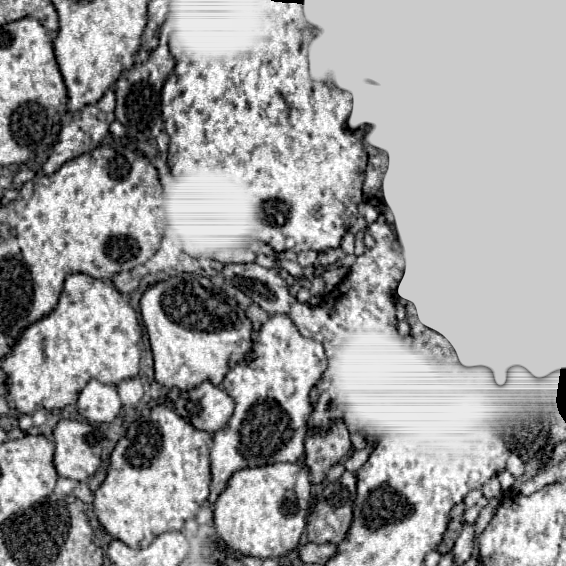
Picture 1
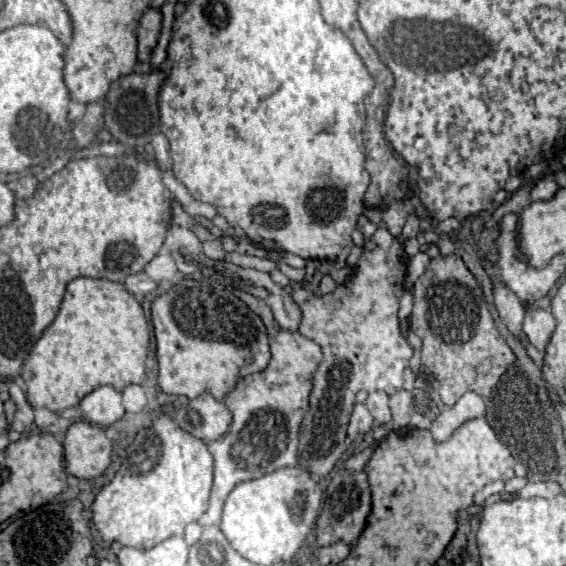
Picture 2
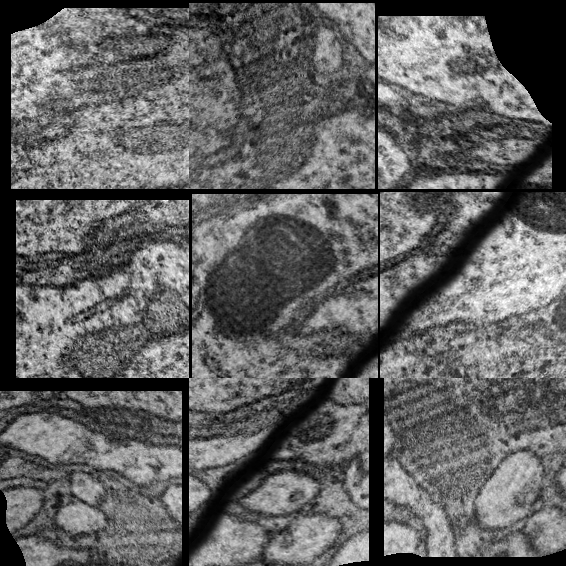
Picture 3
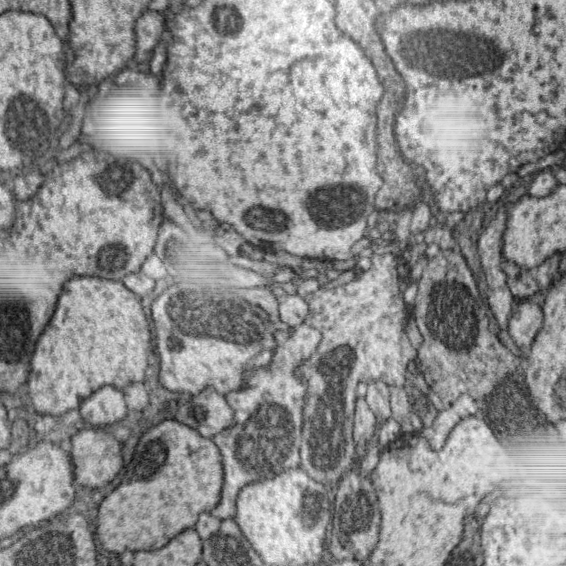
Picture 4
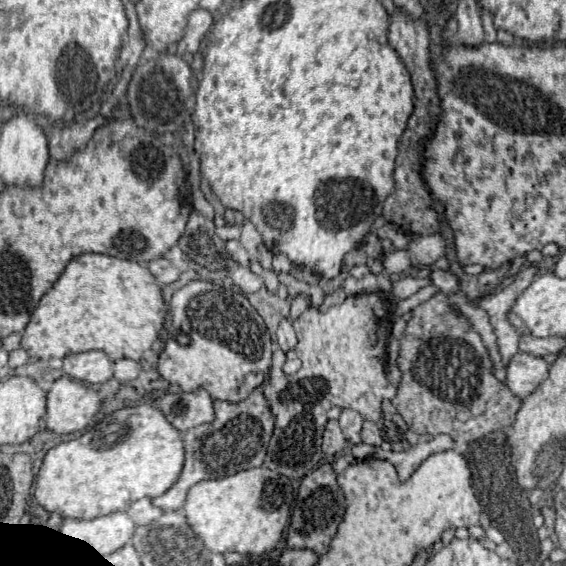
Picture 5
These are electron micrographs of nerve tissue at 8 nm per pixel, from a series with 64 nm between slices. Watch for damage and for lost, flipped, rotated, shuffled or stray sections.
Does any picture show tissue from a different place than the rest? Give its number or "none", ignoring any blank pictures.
3

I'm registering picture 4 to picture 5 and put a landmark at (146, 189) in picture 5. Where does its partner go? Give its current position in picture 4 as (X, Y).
(118, 207)

